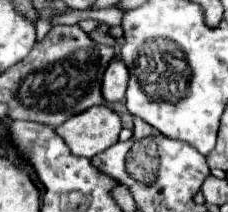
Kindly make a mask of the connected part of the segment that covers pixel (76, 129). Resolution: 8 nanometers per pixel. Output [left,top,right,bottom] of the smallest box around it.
[56,104,120,158]

